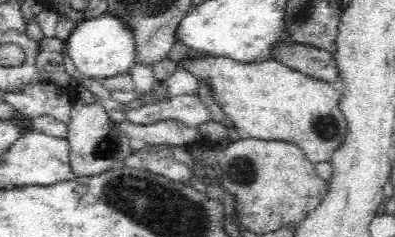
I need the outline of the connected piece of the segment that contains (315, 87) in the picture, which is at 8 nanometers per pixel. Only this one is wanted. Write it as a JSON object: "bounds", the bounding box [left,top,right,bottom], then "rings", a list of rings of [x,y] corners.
{"bounds":[181,56,348,164],"rings":[[[213,56],[207,59],[199,59],[197,62],[190,62],[190,60],[181,61],[183,68],[188,68],[190,72],[198,78],[207,78],[209,81],[212,91],[212,97],[214,101],[219,104],[219,106],[223,109],[223,112],[229,116],[229,118],[233,121],[234,127],[239,131],[243,132],[243,135],[249,138],[255,138],[259,140],[281,140],[283,142],[290,142],[296,145],[299,145],[299,148],[303,151],[303,154],[308,158],[308,160],[313,164],[319,164],[320,162],[328,162],[332,160],[332,154],[344,144],[344,140],[346,139],[348,133],[348,124],[345,115],[342,113],[340,109],[340,98],[342,94],[338,91],[338,89],[334,89],[327,82],[307,76],[303,74],[301,71],[295,70],[286,64],[279,62],[278,60],[266,60],[265,62],[258,63],[249,63],[243,64],[229,58],[227,56]]]}

